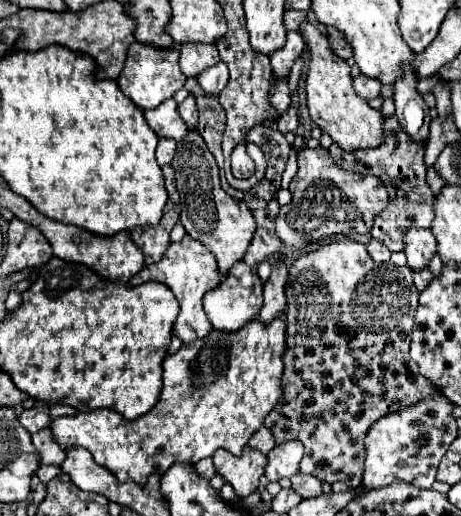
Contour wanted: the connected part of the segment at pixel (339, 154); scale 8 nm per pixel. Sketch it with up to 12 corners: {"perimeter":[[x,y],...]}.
{"perimeter":[[395,117],[377,151],[329,153],[343,171],[377,175],[389,207],[371,235],[403,251],[411,227],[431,229],[435,199],[425,145]]}

